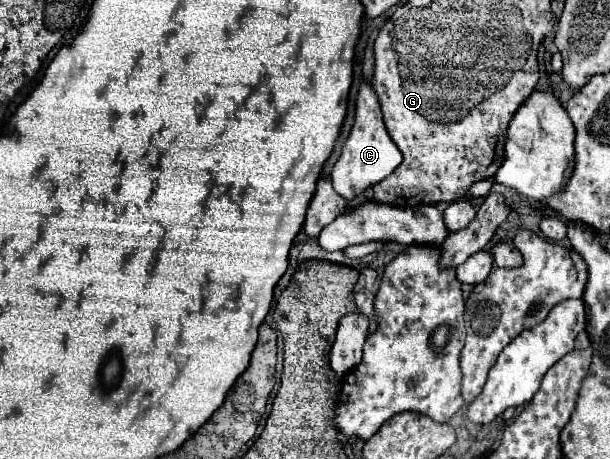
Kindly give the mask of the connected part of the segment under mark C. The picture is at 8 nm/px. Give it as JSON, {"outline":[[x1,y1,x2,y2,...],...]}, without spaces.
{"outline":[[361,81,357,101,355,101,355,123,351,127,349,137,345,139,339,159,335,161,333,171,331,171,333,189,345,199,353,199,365,187,371,187,371,185,383,181,387,175,391,175,397,169,397,165,401,163,401,159,403,159,401,151,391,141,391,137,385,129,381,103,379,103,379,97,377,97,371,81]]}

